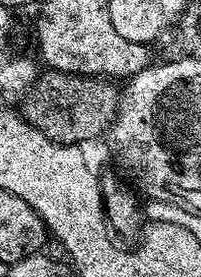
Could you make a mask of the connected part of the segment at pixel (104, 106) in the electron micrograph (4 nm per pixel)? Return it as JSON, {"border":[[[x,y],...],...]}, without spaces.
{"border":[[[48,68],[40,72],[35,82],[22,94],[21,116],[58,145],[82,146],[82,141],[91,141],[110,130],[119,110],[120,90],[114,80],[105,77],[85,77],[81,73],[63,73]]]}

